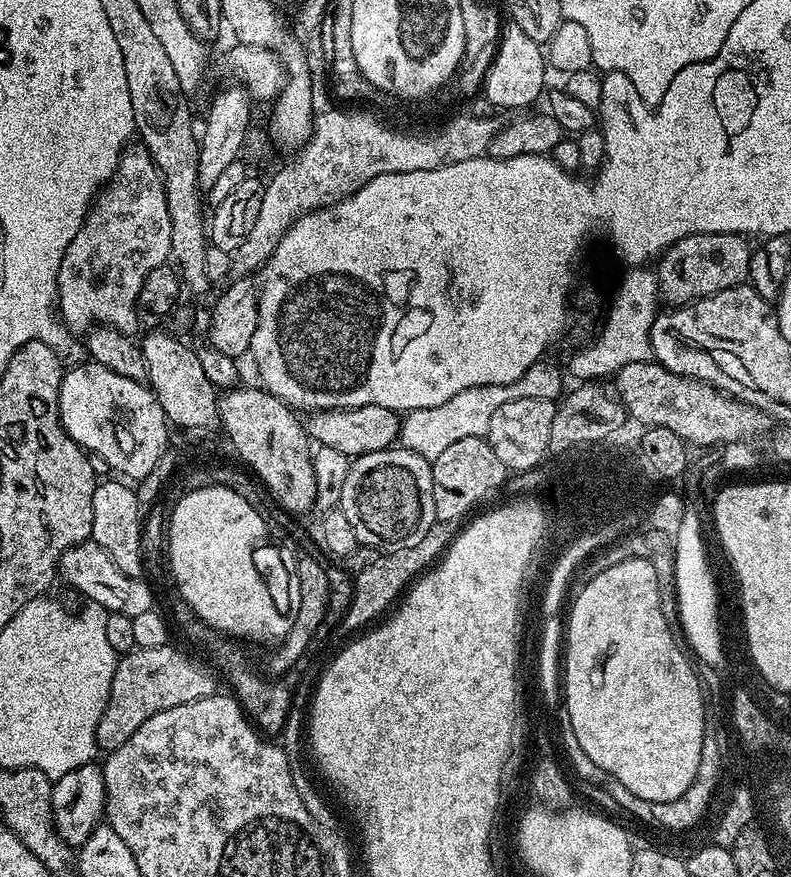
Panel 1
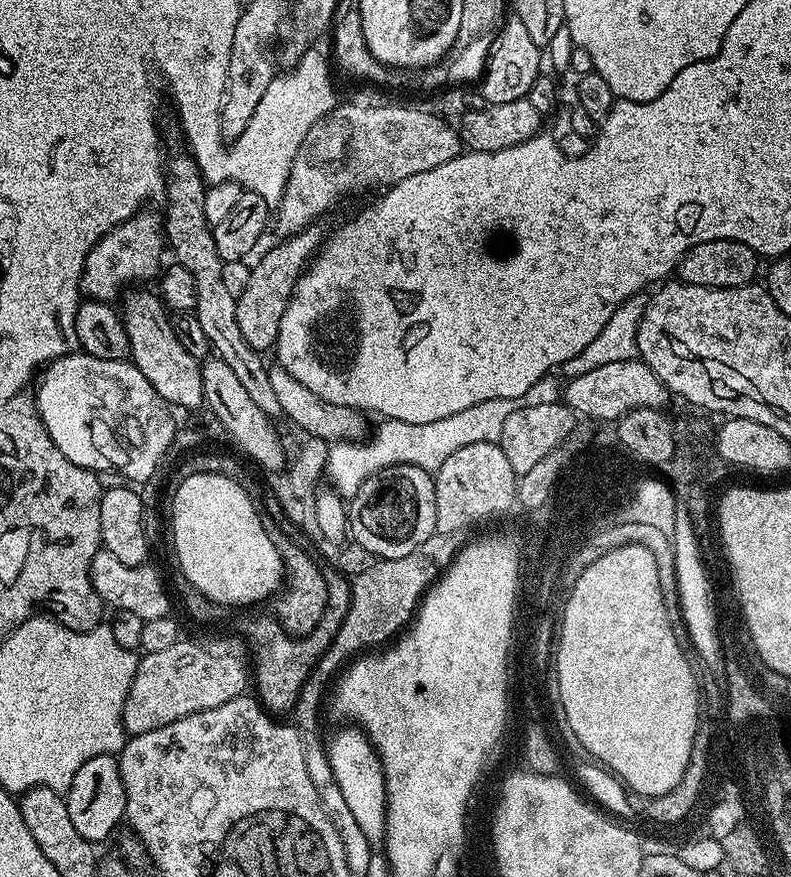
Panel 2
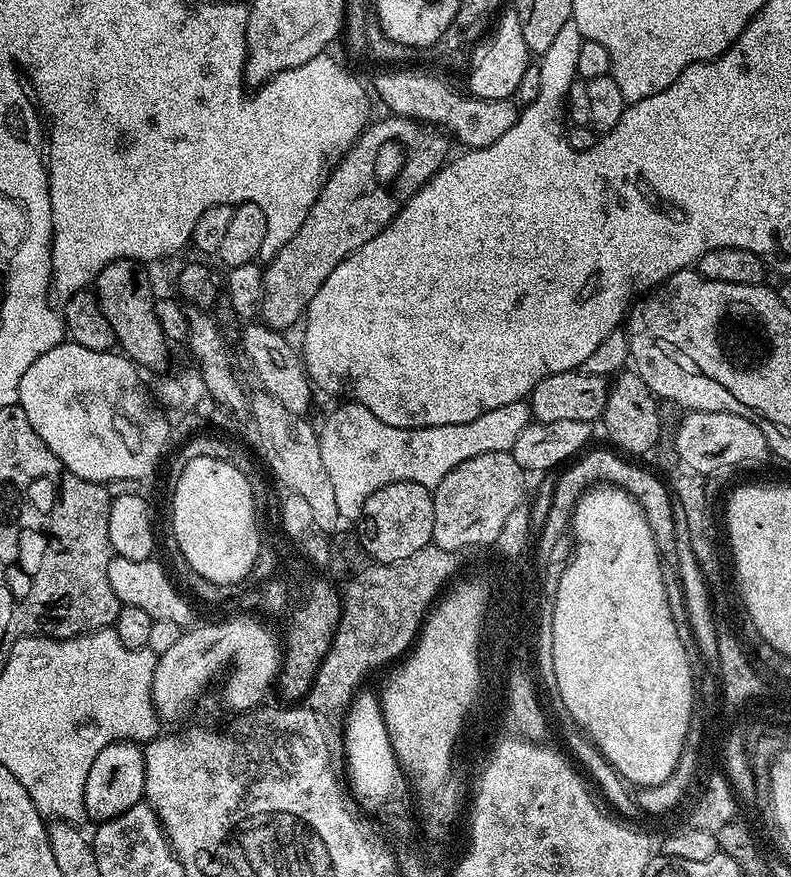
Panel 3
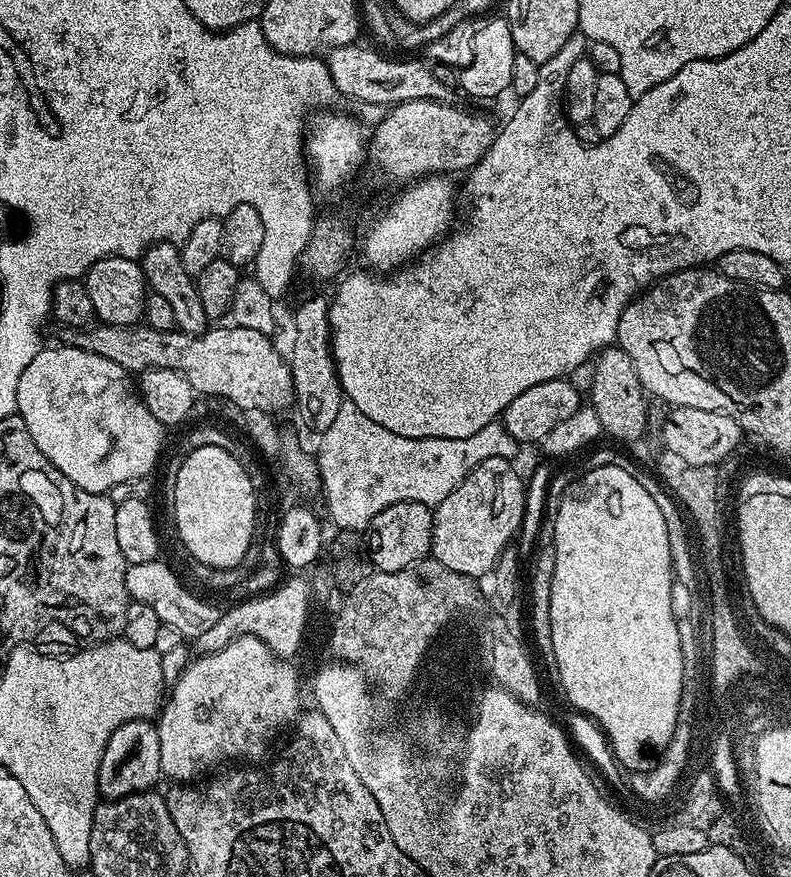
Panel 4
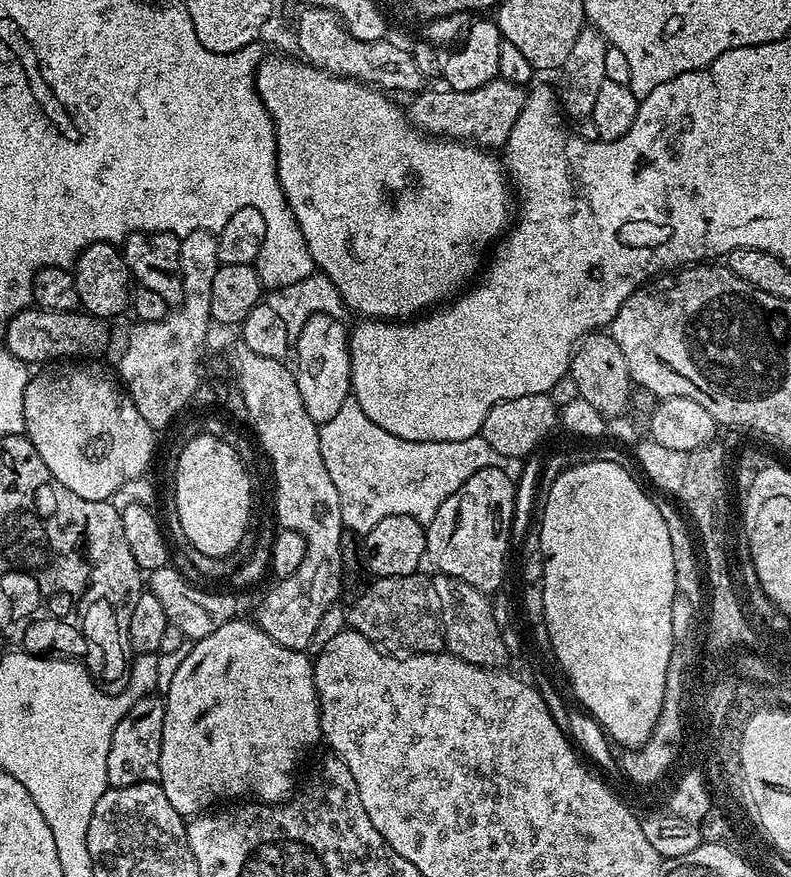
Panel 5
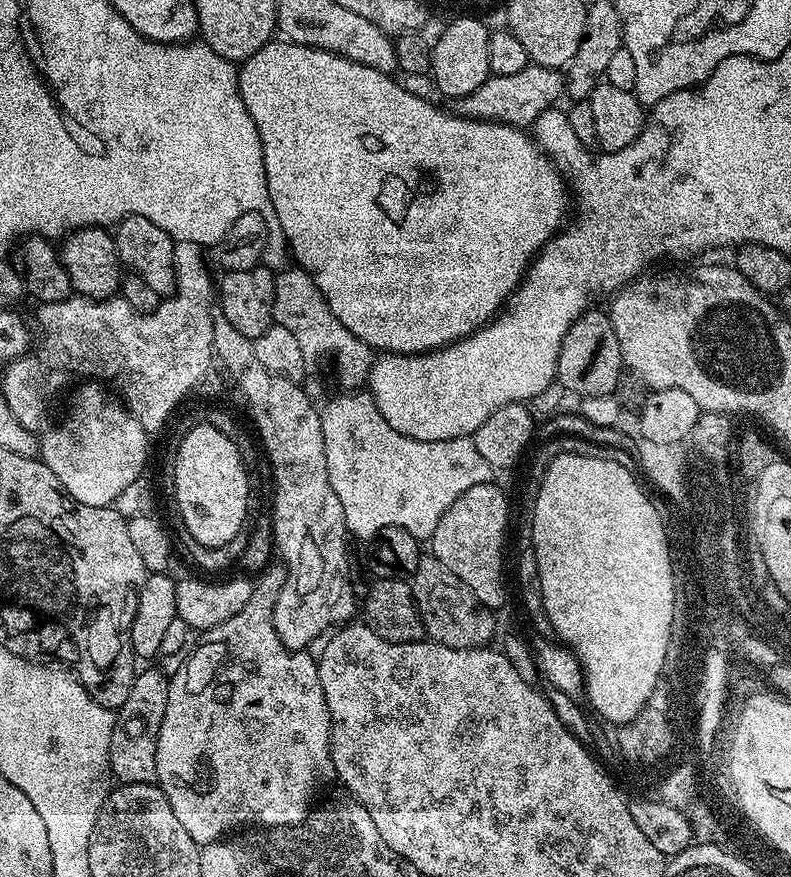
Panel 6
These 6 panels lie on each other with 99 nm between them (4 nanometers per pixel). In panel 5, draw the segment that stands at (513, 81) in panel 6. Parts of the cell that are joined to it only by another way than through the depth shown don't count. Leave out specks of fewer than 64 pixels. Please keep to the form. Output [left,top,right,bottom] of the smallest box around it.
[410,78,526,150]

